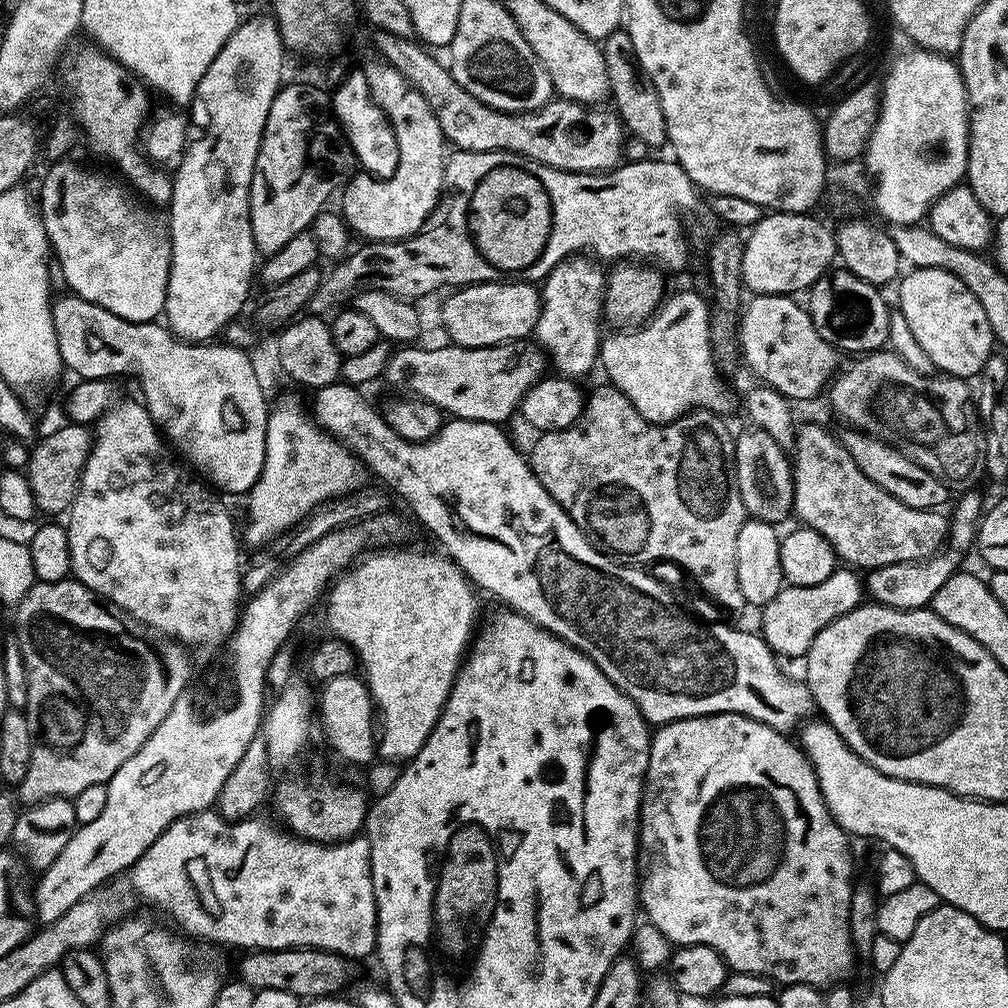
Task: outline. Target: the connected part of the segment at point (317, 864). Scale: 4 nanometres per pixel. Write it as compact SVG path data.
M216 810L195 812L189 816L178 818L144 851L142 858L138 858L132 865L130 877L132 876L133 890L146 903L153 904L160 912L165 912L173 920L171 923L181 933L189 932L189 934L184 933L189 937L201 936L204 940L214 940L218 944L233 944L236 948L244 948L240 950L321 948L324 952L337 952L339 956L352 962L362 959L363 956L371 957L376 950L376 899L374 898L374 882L372 881L372 863L370 862L372 847L367 835L357 834L350 840L338 840L335 844L322 844L318 840L304 840L301 836L294 836L275 823L272 825L268 820L258 819L224 820Z

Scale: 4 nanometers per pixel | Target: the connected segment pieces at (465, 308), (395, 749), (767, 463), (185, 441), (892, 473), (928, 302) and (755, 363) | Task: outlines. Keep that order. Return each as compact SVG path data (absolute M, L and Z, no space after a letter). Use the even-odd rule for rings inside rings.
M491 280L485 284L466 284L449 291L440 308L440 320L448 331L447 339L463 348L485 348L509 344L512 340L528 340L536 331L540 313L541 289L532 282L501 282Z
M385 546L361 556L332 581L323 601L328 632L345 640L356 652L359 671L378 713L379 755L385 761L395 762L411 760L422 750L426 738L430 738L430 730L434 730L460 673L460 665L470 651L478 628L476 615L481 599L472 581L447 555L404 547Z
M751 426L745 427L741 436L735 437L736 442L736 477L738 478L738 490L742 494L742 506L745 513L751 519L761 520L767 524L779 525L781 521L793 511L793 484L791 461L785 452L766 434L766 430L760 430Z
M64 294L59 298L61 300L56 298L51 301L51 308L63 367L68 372L77 372L80 380L112 380L116 376L136 376L144 391L142 403L157 428L170 441L171 447L213 489L221 493L248 493L262 474L270 411L270 400L264 397L260 376L248 357L249 353L242 348L233 348L227 342L185 342L160 322L131 324L128 320L118 318L118 314L110 314L110 310L102 310L102 306L86 302L75 294Z
M844 430L844 433L839 433L838 439L850 454L850 458L854 458L854 462L858 462L858 470L862 470L862 474L866 474L866 478L870 478L870 482L882 486L882 490L886 490L886 494L898 498L898 502L911 508L929 510L940 510L945 507L943 504L948 500L949 485L939 480L934 474L930 474L922 466L918 466L908 456L903 456L891 444L886 444L882 440L876 440L872 436L866 435L865 432L855 430Z
M912 268L909 273L908 277L905 275L899 281L901 284L898 311L906 318L906 323L910 325L910 331L914 333L915 340L920 343L922 350L926 350L930 362L934 362L936 369L943 375L957 378L979 377L988 359L994 355L994 337L990 330L990 322L986 318L986 310L982 310L982 302L978 302L978 298L970 294L962 278L946 270Z
M753 295L752 301L743 305L738 317L738 345L743 363L757 376L761 385L778 390L790 402L796 400L812 400L816 395L823 393L829 387L830 381L837 375L837 349L818 334L812 316L803 303L795 304L791 295L758 296Z

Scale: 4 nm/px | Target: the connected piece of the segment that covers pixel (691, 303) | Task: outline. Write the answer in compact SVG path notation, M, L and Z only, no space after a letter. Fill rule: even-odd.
M676 292L667 297L656 310L656 315L643 326L633 327L631 330L613 331L613 336L605 335L600 345L598 357L599 367L604 367L607 383L614 385L630 402L634 408L651 424L668 424L677 420L687 412L703 410L717 414L725 414L732 407L737 407L738 400L732 397L725 377L716 367L716 359L712 353L710 342L709 303L696 292Z

